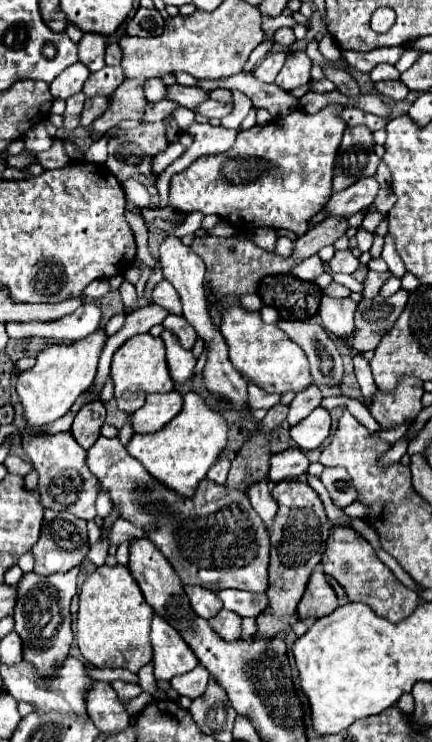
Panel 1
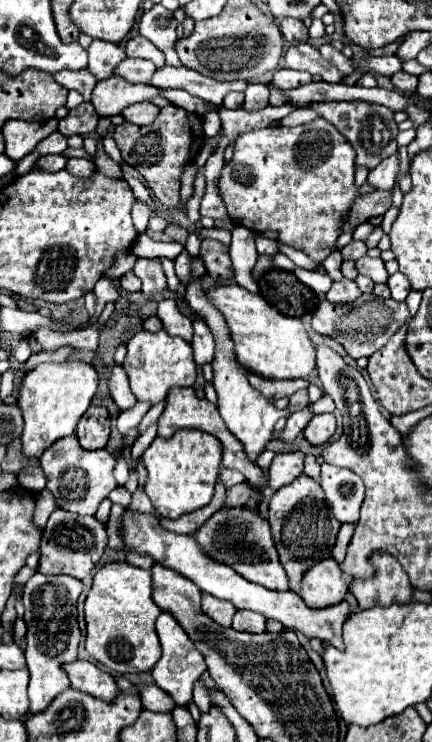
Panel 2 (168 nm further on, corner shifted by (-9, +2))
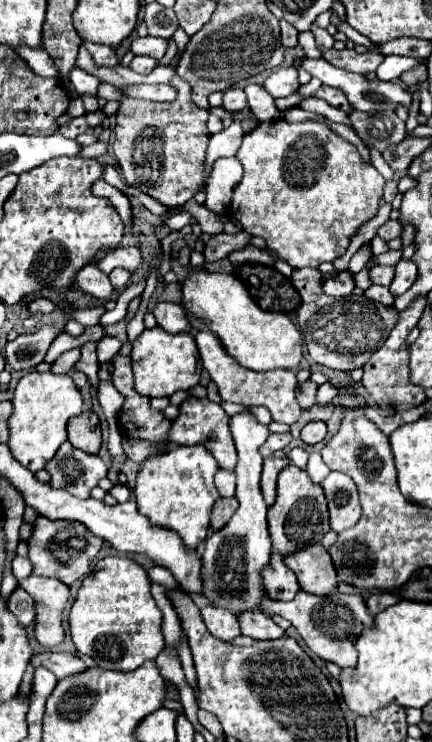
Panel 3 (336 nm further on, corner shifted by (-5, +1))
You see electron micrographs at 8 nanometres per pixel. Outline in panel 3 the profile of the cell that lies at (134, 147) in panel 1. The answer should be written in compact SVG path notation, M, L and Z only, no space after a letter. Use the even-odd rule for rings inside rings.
M179 76L171 80L171 86L177 90L173 102L123 98L117 112L113 142L113 152L127 184L149 194L167 208L189 202L203 188L205 154L211 138L207 130L209 110L199 108L191 100L191 86Z

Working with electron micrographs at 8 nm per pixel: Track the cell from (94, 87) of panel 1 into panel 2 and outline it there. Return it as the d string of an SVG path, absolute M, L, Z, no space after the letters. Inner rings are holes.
M123 59L113 71L113 75L123 77L129 83L149 83L153 73L155 65L147 59Z

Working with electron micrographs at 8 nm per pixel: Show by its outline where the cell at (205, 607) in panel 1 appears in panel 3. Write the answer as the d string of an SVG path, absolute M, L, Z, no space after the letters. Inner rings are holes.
M207 606L207 608L201 610L201 616L203 616L203 622L205 622L207 630L215 638L219 638L223 642L231 642L231 640L235 640L241 634L237 616L233 616L227 610L221 610L221 608L215 608L215 606Z

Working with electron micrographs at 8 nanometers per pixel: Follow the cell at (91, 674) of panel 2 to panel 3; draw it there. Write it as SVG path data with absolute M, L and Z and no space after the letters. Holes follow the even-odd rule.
M37 652L31 658L31 666L33 668L43 666L43 668L51 670L57 678L65 678L65 676L83 672L87 668L83 660L79 660L77 656L67 654L67 652Z

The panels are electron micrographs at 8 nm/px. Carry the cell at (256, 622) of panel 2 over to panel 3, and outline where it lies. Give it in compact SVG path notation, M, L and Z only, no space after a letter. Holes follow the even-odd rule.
M245 612L239 616L239 624L241 624L241 634L253 640L277 640L285 636L285 630L281 630L263 612Z

